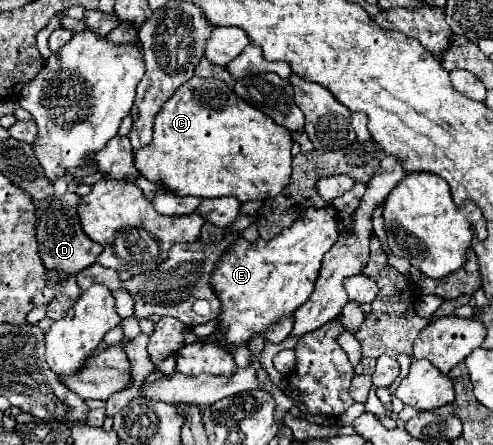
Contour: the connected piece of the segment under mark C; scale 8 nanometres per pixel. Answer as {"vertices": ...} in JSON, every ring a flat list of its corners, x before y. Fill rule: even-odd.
{"vertices":[[192,77,176,89,176,93,162,105,160,111,160,139,156,141,156,121,152,143,140,147,134,153,134,167,138,173,156,173,160,169,160,185,174,195,194,197,236,197,238,201,256,201,278,195,290,179,290,155,292,137,290,131,274,123,262,111,250,107,240,99,232,85,220,79]]}

